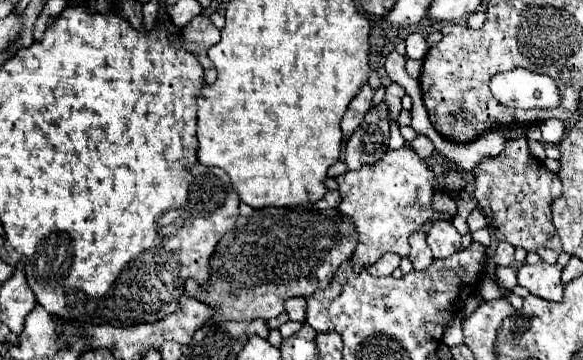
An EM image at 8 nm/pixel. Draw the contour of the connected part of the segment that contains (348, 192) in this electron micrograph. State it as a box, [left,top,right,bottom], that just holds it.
[335,146,435,274]

